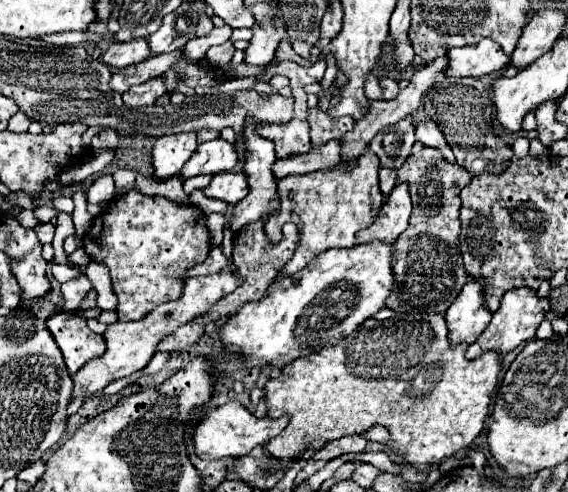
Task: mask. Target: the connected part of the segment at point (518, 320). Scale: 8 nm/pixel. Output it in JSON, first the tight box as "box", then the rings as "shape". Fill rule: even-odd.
{"box":[465,288,549,360],"shape":[[[515,288],[511,292],[507,292],[501,300],[501,306],[499,310],[493,314],[493,320],[489,322],[489,326],[483,330],[483,334],[467,348],[465,352],[465,358],[469,360],[475,360],[479,358],[481,354],[493,350],[501,356],[509,354],[511,350],[515,350],[517,346],[525,344],[527,340],[535,338],[535,332],[539,328],[539,324],[543,322],[545,314],[549,312],[549,300],[539,300],[539,296],[529,290],[529,288]]]}

